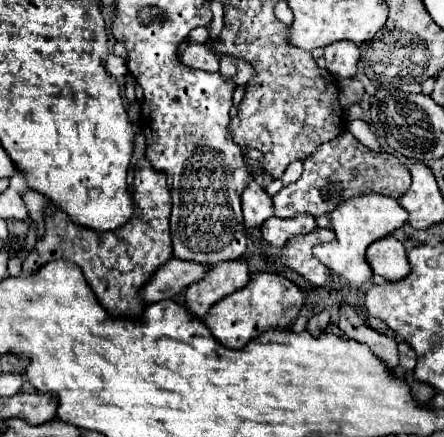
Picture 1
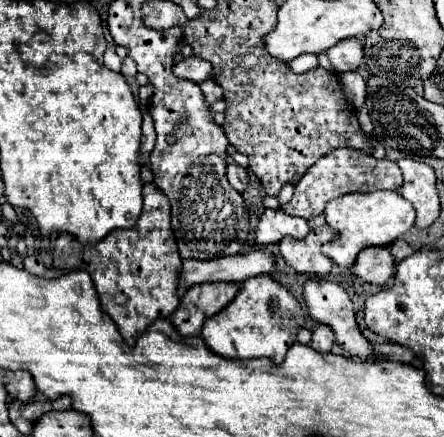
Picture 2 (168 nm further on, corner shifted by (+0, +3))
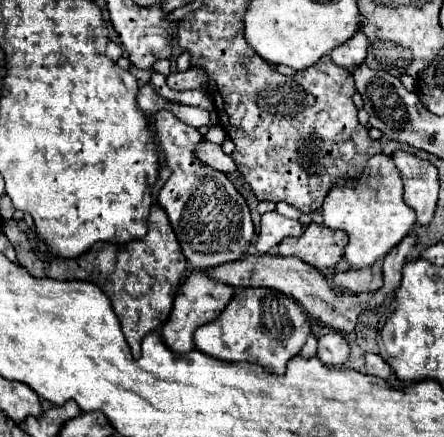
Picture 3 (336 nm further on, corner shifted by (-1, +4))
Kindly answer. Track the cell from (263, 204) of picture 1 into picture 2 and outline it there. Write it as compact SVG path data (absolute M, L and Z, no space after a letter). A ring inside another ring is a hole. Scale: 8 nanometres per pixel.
M232 158L226 160L226 168L228 168L228 170L226 170L228 182L230 182L238 192L246 190L246 186L248 186L248 170L242 168L242 166L238 166Z

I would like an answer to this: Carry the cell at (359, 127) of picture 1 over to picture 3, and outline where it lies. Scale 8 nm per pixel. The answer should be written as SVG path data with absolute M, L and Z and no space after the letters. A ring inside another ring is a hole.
M373 155L363 171L363 175L359 177L361 181L355 187L333 187L321 207L323 213L323 225L329 229L343 229L349 235L349 243L345 247L343 259L349 263L349 267L353 269L361 269L361 267L371 267L375 261L383 259L415 225L415 211L405 205L403 201L403 183L401 183L401 175L393 163L393 159L389 155Z

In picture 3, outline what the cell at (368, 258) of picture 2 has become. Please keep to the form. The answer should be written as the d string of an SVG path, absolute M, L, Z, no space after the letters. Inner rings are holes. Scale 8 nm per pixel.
M373 265L367 269L347 269L337 271L333 275L333 287L347 291L347 293L363 293L363 291L377 291L383 285L381 267Z

